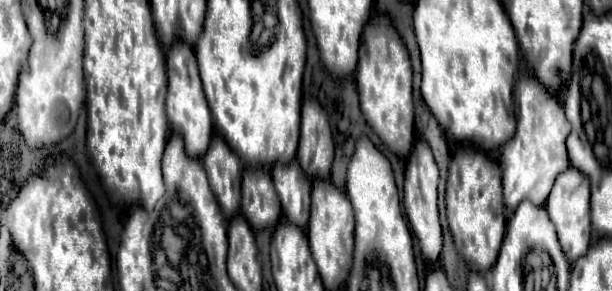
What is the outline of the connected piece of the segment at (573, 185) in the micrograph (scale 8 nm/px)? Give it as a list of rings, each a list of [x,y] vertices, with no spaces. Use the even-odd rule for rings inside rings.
[[[568,167],[564,173],[556,177],[556,183],[552,187],[552,193],[546,201],[546,209],[550,215],[550,221],[556,227],[558,241],[568,257],[570,263],[574,263],[578,257],[582,257],[588,251],[590,239],[592,239],[592,225],[590,225],[590,181],[580,173],[576,167]]]

